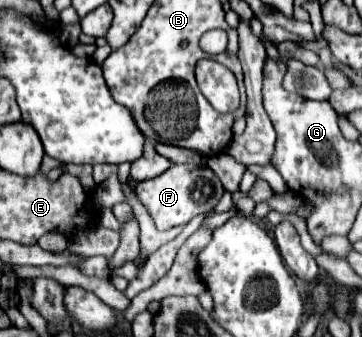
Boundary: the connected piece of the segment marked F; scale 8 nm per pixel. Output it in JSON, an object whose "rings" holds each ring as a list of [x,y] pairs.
{"rings":[[[172,165],[162,175],[154,177],[154,179],[140,181],[136,185],[136,195],[142,201],[142,205],[148,209],[148,213],[152,215],[156,227],[160,231],[166,231],[170,227],[186,225],[196,215],[202,215],[202,213],[212,211],[218,205],[218,201],[222,199],[224,189],[222,189],[220,179],[208,167]]]}

